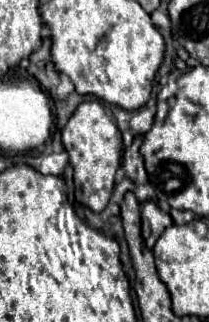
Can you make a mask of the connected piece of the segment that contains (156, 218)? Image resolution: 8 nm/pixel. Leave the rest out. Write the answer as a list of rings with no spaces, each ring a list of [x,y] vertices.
[[[146,202],[142,206],[140,214],[142,214],[142,238],[144,238],[144,246],[148,250],[152,250],[152,246],[160,238],[160,234],[172,224],[172,218],[170,218],[168,212],[164,212],[154,202]]]

